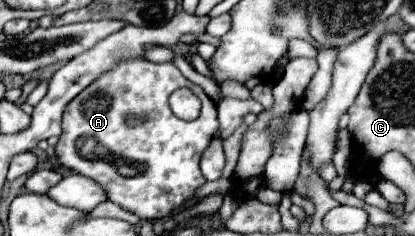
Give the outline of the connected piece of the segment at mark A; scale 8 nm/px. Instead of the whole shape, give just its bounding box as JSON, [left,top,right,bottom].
[56,58,218,220]

